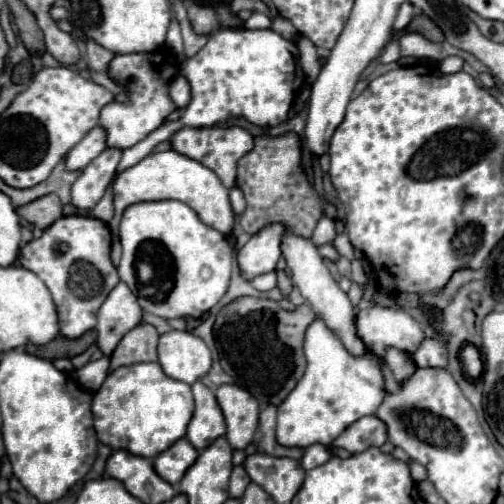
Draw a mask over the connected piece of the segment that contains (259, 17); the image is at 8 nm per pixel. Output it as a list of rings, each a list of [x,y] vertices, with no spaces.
[[[254,12],[254,14],[244,22],[246,28],[270,28],[270,24],[272,24],[272,20],[270,20],[268,16],[260,14],[260,12]]]

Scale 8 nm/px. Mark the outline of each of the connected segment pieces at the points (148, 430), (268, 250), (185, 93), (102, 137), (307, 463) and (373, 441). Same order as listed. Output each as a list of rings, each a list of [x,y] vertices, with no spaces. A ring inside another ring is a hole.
[[[142,362],[142,364],[122,366],[104,380],[102,388],[94,394],[92,414],[94,414],[94,426],[96,426],[100,442],[108,444],[114,450],[122,448],[136,456],[154,458],[156,454],[168,450],[168,446],[172,446],[172,442],[186,436],[186,426],[194,414],[194,398],[192,398],[190,386],[186,382],[168,378],[162,372],[158,362]]]
[[[272,224],[254,234],[240,250],[238,250],[238,268],[244,280],[254,280],[260,274],[272,272],[276,268],[280,252],[280,238],[286,226]]]
[[[176,76],[170,82],[170,98],[178,108],[186,108],[190,102],[190,84],[184,76]]]
[[[96,126],[66,154],[66,168],[82,170],[104,150],[106,150],[106,130],[102,126]]]
[[[312,444],[312,446],[308,446],[308,448],[304,450],[304,456],[302,456],[302,460],[300,460],[300,466],[302,466],[304,470],[310,470],[310,468],[316,468],[316,466],[324,464],[326,460],[328,460],[328,450],[326,450],[326,446],[322,446],[322,444]]]
[[[364,416],[348,426],[334,444],[356,454],[372,446],[382,446],[388,440],[388,428],[378,416]]]

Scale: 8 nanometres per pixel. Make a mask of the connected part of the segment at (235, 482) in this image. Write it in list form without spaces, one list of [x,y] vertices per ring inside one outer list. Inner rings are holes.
[[[234,466],[232,476],[230,476],[230,496],[240,498],[248,484],[250,484],[250,478],[248,478],[244,466]]]

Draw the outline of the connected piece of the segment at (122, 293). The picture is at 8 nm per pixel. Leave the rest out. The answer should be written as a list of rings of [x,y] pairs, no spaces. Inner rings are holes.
[[[118,282],[98,310],[96,344],[102,350],[102,354],[110,356],[120,338],[140,322],[142,322],[142,308],[136,296],[128,290],[124,282]]]

